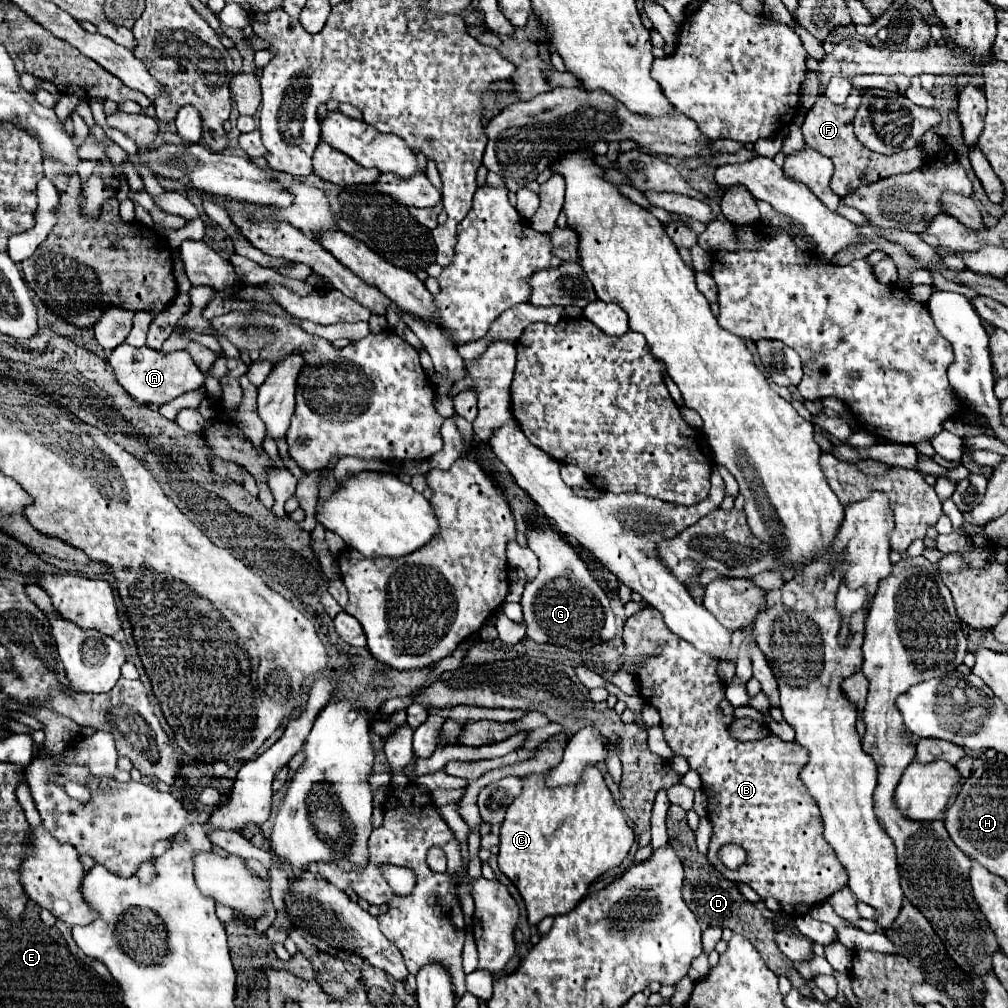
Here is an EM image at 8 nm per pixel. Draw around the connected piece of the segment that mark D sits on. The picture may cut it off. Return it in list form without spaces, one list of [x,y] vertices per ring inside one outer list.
[[[671,805],[669,807],[669,813],[667,813],[667,831],[669,831],[669,845],[677,851],[679,859],[683,861],[683,867],[685,867],[685,885],[683,885],[683,899],[687,901],[689,909],[697,915],[699,921],[707,923],[707,925],[715,925],[715,927],[729,927],[733,933],[741,933],[743,937],[747,937],[755,949],[759,951],[759,955],[763,957],[765,965],[775,973],[775,975],[785,975],[793,989],[799,989],[801,995],[805,997],[813,997],[811,993],[811,987],[807,985],[809,981],[803,979],[799,975],[799,971],[795,969],[793,961],[789,957],[785,957],[779,947],[775,945],[775,925],[773,921],[769,921],[767,917],[763,917],[763,913],[753,905],[749,903],[739,887],[735,883],[731,883],[729,879],[725,879],[709,861],[705,855],[701,855],[695,847],[695,833],[693,829],[687,825],[687,819],[685,819],[685,811],[679,807],[679,805]]]

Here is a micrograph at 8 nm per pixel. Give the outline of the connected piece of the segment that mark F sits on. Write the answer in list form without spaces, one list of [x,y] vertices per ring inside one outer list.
[[[857,89],[851,91],[851,95],[847,97],[847,101],[843,105],[835,105],[835,103],[827,101],[827,97],[823,95],[809,109],[809,113],[807,113],[807,117],[801,125],[807,147],[817,149],[819,153],[823,153],[825,157],[829,157],[833,161],[835,173],[833,173],[833,179],[831,179],[831,189],[839,197],[851,195],[861,185],[869,185],[869,183],[875,183],[879,179],[887,179],[887,177],[899,175],[899,173],[911,173],[911,171],[915,171],[915,169],[919,169],[927,163],[927,153],[919,147],[907,149],[907,151],[895,153],[895,155],[879,155],[879,153],[869,151],[867,147],[863,147],[857,141],[857,137],[853,133],[853,125],[851,125],[855,109],[859,107],[859,101],[861,101],[861,91],[857,91]]]

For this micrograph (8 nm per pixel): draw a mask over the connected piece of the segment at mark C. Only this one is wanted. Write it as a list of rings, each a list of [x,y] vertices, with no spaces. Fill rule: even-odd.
[[[589,765],[583,771],[579,783],[567,787],[547,787],[547,773],[551,771],[529,773],[521,779],[521,795],[509,805],[501,825],[499,869],[517,885],[527,905],[531,925],[537,925],[547,915],[555,917],[575,909],[575,905],[587,895],[587,887],[607,869],[621,865],[635,841],[635,831],[625,821],[623,811],[615,805],[603,775],[595,765]]]

